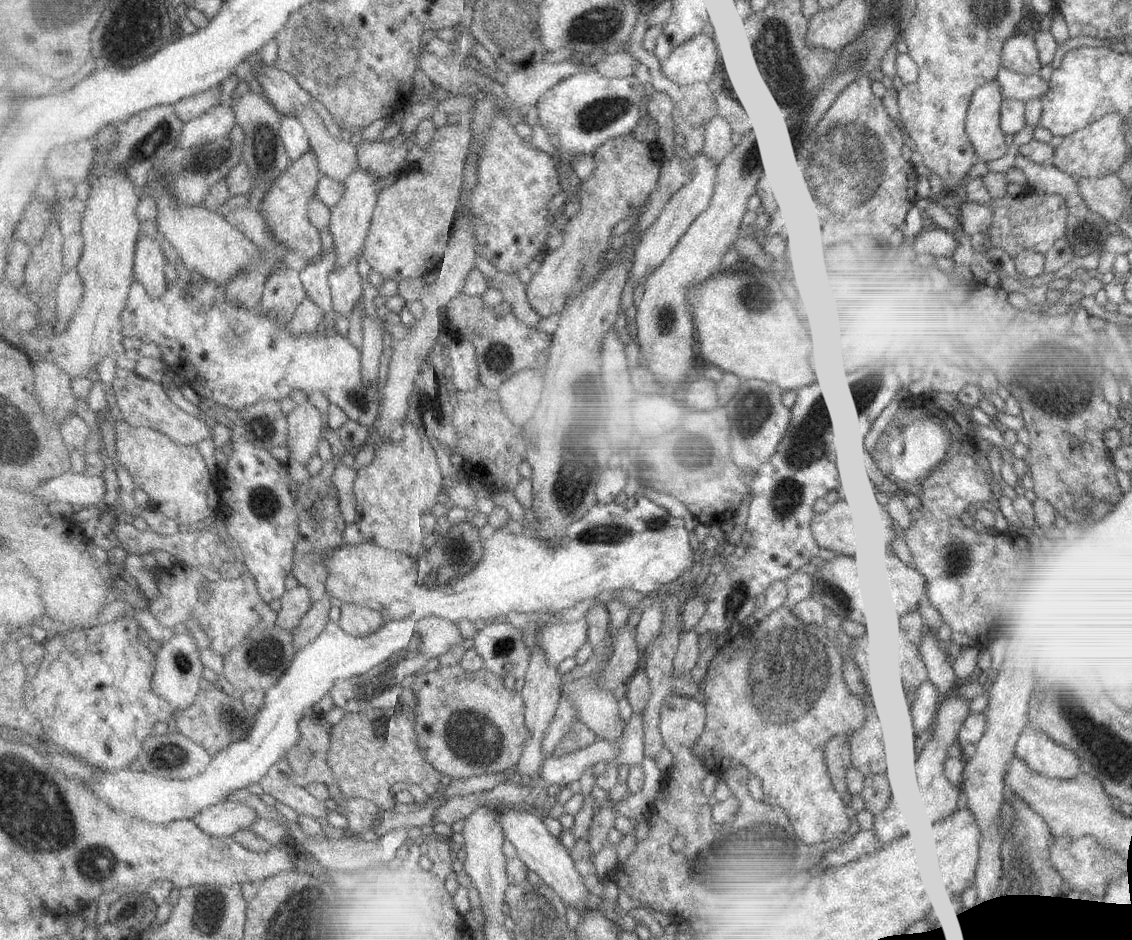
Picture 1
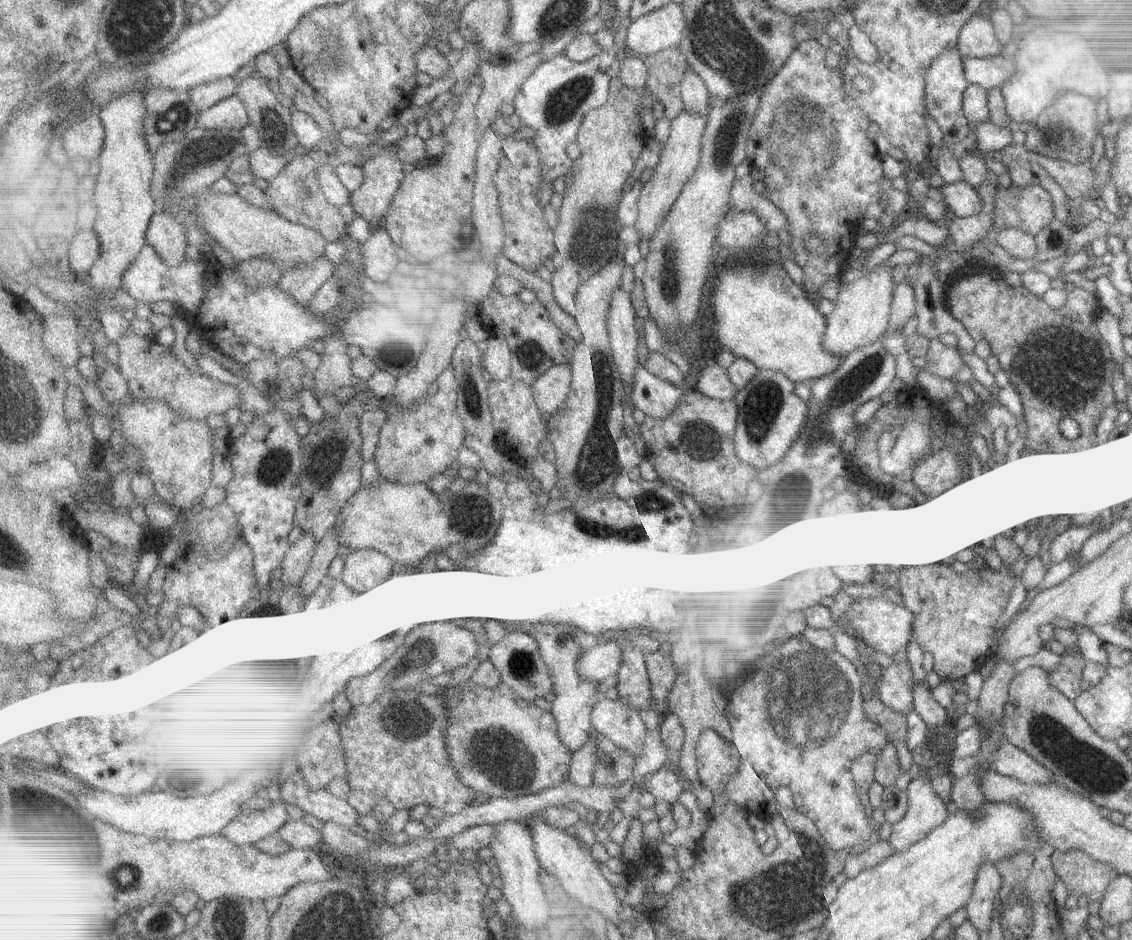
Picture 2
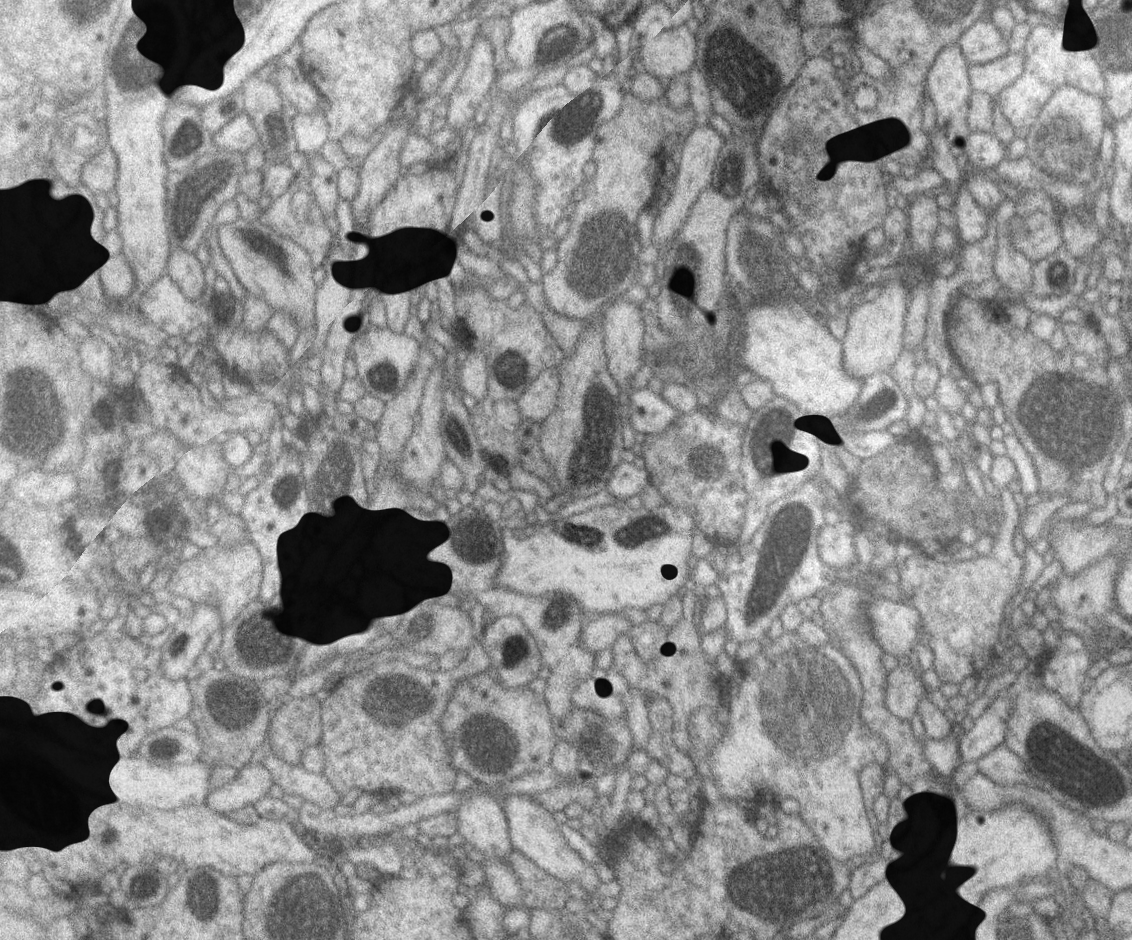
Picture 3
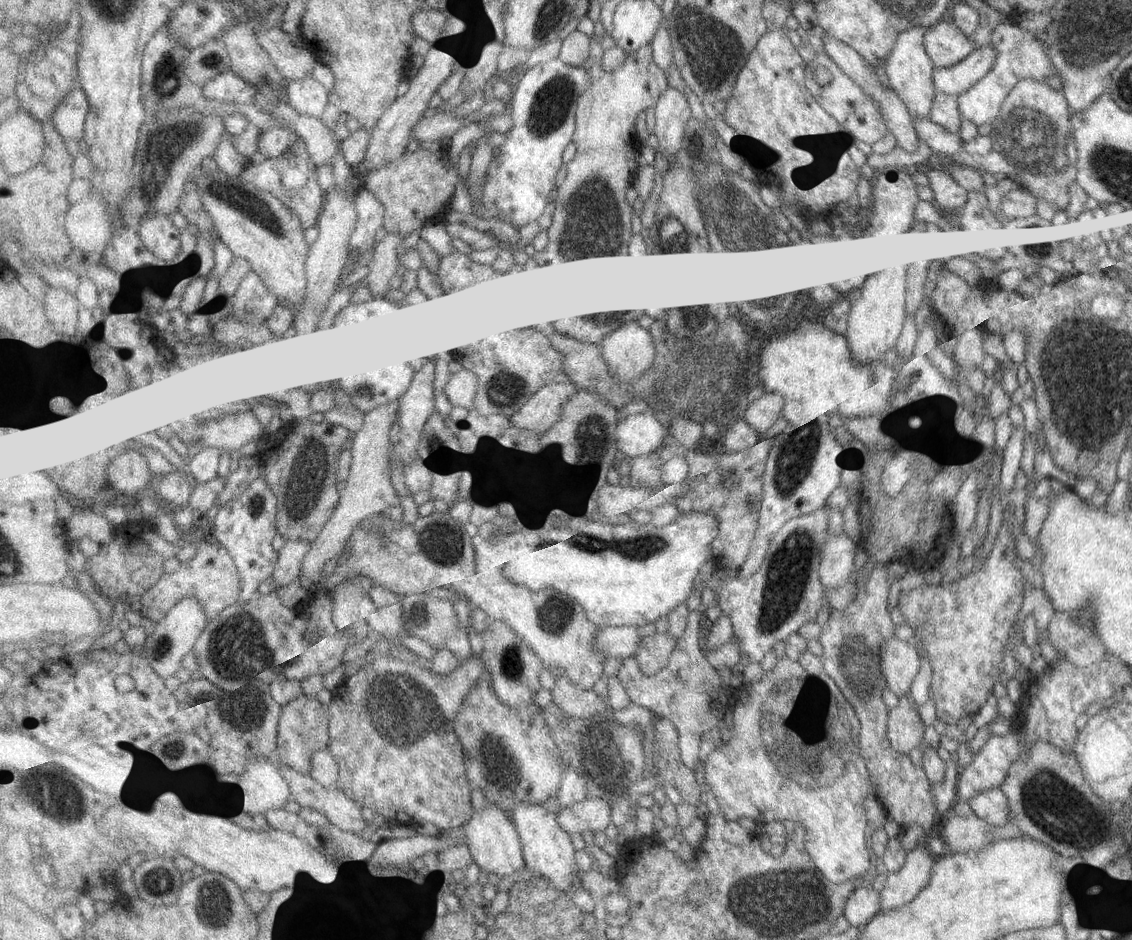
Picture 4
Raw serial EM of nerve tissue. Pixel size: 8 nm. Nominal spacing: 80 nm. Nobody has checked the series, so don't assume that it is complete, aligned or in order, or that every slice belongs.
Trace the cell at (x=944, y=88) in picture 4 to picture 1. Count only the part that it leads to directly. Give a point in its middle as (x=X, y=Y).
(x=1015, y=87)

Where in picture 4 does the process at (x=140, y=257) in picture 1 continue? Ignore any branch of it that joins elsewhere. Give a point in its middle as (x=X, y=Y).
(x=156, y=231)

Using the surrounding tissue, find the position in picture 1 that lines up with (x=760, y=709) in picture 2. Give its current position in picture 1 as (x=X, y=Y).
(x=733, y=686)

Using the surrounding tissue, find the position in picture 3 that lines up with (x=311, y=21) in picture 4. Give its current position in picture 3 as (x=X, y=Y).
(x=310, y=50)

